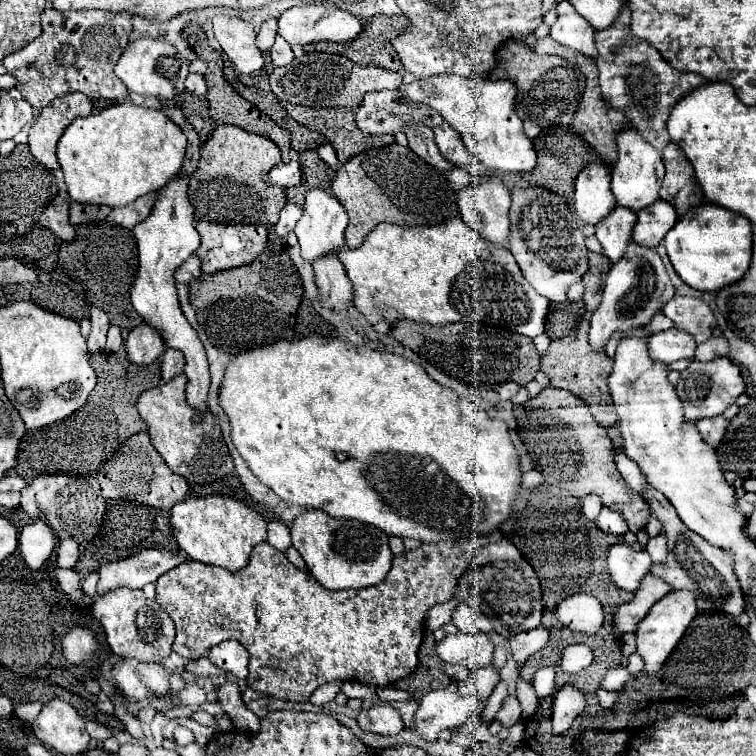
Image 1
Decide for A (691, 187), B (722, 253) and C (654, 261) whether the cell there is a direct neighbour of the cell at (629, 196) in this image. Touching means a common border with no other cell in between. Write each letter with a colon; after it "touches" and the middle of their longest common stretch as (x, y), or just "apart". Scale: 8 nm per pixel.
A: touches (664, 174)
B: apart
C: apart

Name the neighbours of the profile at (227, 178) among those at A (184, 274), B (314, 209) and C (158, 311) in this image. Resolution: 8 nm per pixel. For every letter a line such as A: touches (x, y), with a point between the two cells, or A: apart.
A: apart
B: apart
C: touches (188, 196)

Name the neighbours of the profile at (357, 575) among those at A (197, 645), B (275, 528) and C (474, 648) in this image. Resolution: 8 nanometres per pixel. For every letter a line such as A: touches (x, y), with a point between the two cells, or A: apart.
A: touches (349, 588)
B: touches (290, 535)
C: apart

